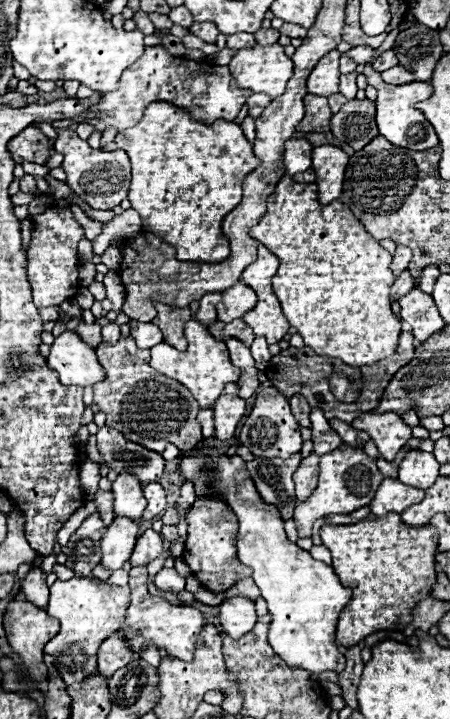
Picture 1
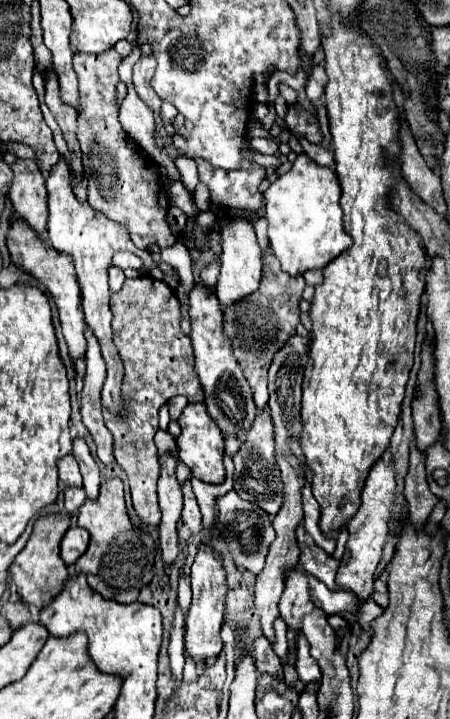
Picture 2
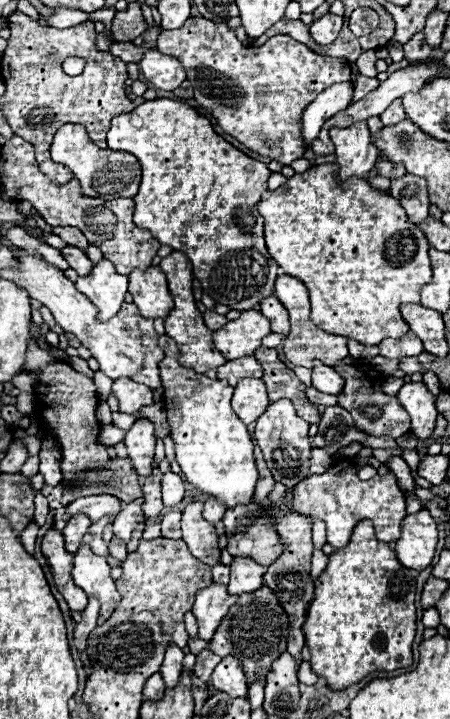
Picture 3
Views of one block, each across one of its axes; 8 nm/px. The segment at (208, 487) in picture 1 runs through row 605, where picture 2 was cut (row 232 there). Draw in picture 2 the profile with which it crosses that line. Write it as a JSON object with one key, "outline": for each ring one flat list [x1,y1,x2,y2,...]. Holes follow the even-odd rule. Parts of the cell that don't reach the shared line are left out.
{"outline":[[300,154,290,168,264,192,268,238,274,256,280,260,282,270,290,276,304,274,306,270,322,270,328,262,350,248,352,238,344,230,344,212,340,208,340,184,330,168,318,166,306,154]]}

